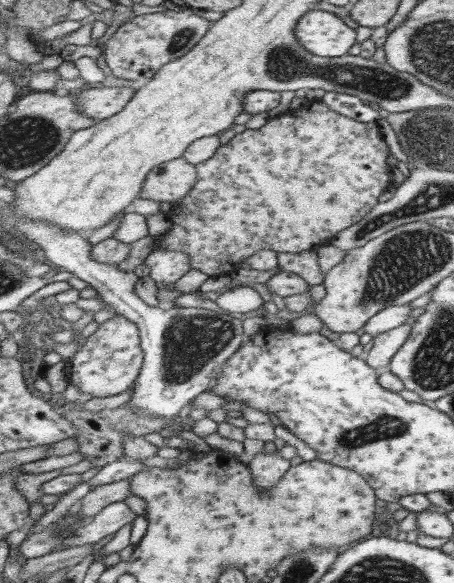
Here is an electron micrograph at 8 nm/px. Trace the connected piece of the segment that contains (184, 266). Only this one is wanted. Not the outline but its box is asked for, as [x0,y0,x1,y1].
[146,249,192,290]

